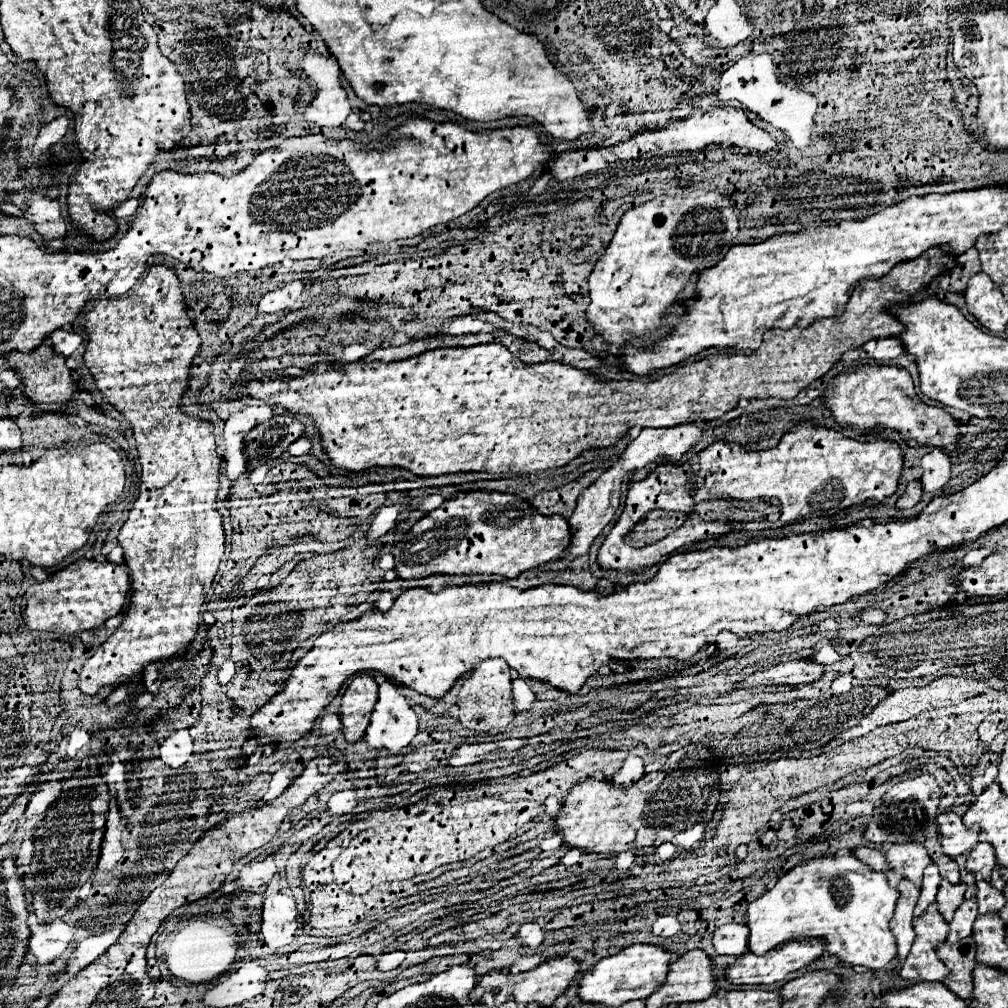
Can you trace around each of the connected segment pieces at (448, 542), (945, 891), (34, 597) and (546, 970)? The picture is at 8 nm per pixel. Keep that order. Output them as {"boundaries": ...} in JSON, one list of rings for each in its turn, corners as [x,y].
{"boundaries":[[[[467,492],[465,496],[449,498],[441,508],[425,514],[399,544],[395,544],[395,572],[401,578],[419,578],[429,574],[499,574],[515,578],[529,568],[537,568],[561,558],[571,544],[571,528],[567,518],[559,514],[545,516],[535,506],[515,494],[503,492]]],[[[947,880],[941,882],[939,892],[937,892],[937,910],[941,912],[941,916],[949,922],[953,918],[953,912],[959,908],[959,904],[963,902],[963,894],[965,894],[965,884],[949,884]]],[[[81,558],[67,568],[57,570],[45,582],[29,586],[23,596],[23,620],[31,630],[51,630],[63,634],[91,630],[123,610],[129,588],[129,574],[123,564]]],[[[559,956],[539,964],[533,970],[513,976],[515,1002],[537,1002],[539,1006],[551,1006],[561,996],[579,972],[579,962],[573,956]]]]}

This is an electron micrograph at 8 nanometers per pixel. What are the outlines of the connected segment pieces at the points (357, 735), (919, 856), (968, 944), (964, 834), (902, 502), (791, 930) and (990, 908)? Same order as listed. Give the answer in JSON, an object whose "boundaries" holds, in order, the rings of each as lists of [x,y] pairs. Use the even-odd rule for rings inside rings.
{"boundaries":[[[[357,674],[347,686],[339,710],[339,718],[343,722],[343,734],[349,742],[357,742],[363,738],[365,728],[369,726],[369,718],[373,706],[377,702],[377,682],[371,674]]],[[[909,842],[909,844],[891,844],[885,852],[887,862],[893,870],[901,872],[905,878],[909,878],[913,884],[921,886],[923,870],[933,864],[927,850],[921,844]]],[[[973,938],[969,940],[961,940],[957,944],[941,944],[937,948],[937,956],[939,960],[951,970],[951,976],[947,980],[943,980],[943,984],[955,992],[959,998],[963,1000],[973,1000],[973,968],[977,966],[975,960],[975,944]]],[[[943,812],[937,816],[939,832],[941,832],[941,848],[943,854],[949,858],[959,858],[959,856],[969,856],[969,852],[975,848],[979,826],[967,828],[961,822],[961,816],[955,812]]],[[[913,480],[913,482],[909,482],[907,484],[907,488],[905,488],[905,494],[897,500],[897,508],[913,508],[919,500],[921,500],[921,496],[923,496],[923,488],[921,488],[921,482],[919,480]]],[[[847,854],[847,856],[821,856],[821,858],[805,860],[805,862],[797,864],[795,868],[791,868],[785,876],[781,876],[781,878],[777,880],[777,884],[775,884],[771,890],[767,890],[765,894],[761,894],[757,900],[753,900],[753,902],[747,906],[747,918],[749,918],[749,920],[747,920],[747,926],[749,926],[749,930],[751,930],[751,934],[749,934],[749,950],[751,950],[753,954],[765,954],[767,950],[771,950],[771,948],[775,948],[775,946],[779,946],[779,944],[783,944],[783,942],[787,942],[787,940],[791,940],[791,938],[817,936],[817,938],[823,938],[823,940],[827,942],[827,952],[829,952],[829,954],[835,954],[841,962],[853,964],[853,966],[865,966],[865,968],[869,968],[869,970],[879,970],[879,968],[887,966],[887,964],[891,962],[891,958],[897,954],[897,944],[895,944],[895,938],[893,938],[893,934],[891,934],[891,930],[889,930],[889,920],[893,918],[897,900],[899,900],[899,892],[889,886],[885,874],[883,874],[883,872],[875,872],[873,868],[869,868],[867,864],[863,864],[861,860],[857,860],[853,854]]],[[[977,880],[977,904],[979,904],[979,914],[987,912],[999,912],[1005,906],[1005,896],[995,890],[989,882]]]]}

